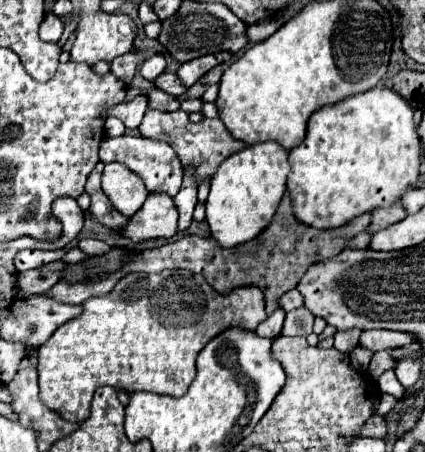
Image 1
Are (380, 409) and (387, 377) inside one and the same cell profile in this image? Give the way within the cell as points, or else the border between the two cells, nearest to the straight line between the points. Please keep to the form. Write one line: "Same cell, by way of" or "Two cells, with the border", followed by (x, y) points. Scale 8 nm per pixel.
Two cells, with the border (381, 393), (391, 394), (393, 397), (396, 397), (396, 400), (398, 400), (401, 403)

